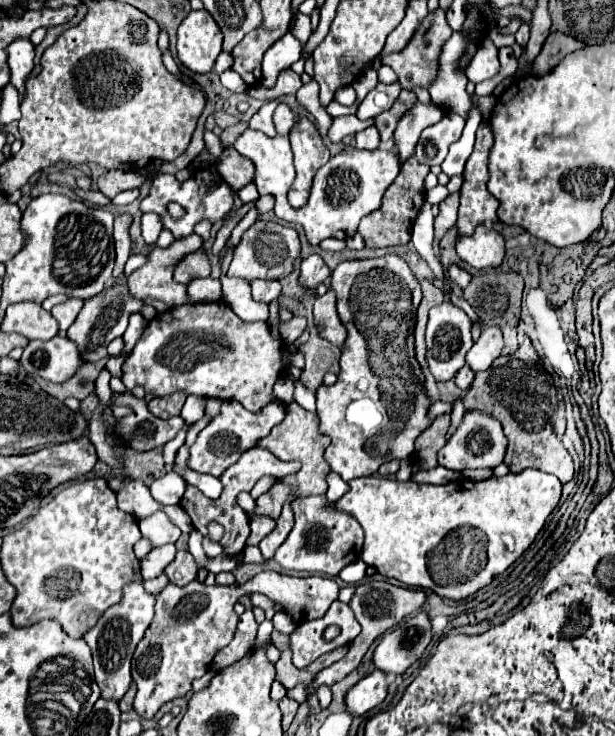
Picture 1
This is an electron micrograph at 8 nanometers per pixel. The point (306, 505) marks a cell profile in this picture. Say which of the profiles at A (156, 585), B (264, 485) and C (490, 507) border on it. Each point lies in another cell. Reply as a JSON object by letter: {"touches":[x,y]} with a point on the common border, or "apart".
{"A":"apart","B":"apart","C":{"touches":[357,521]}}

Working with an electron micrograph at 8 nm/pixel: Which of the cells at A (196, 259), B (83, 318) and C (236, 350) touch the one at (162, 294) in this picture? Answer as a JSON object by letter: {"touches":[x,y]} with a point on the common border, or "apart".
{"A":{"touches":[178,263]},"B":{"touches":[131,292]},"C":{"touches":[178,305]}}

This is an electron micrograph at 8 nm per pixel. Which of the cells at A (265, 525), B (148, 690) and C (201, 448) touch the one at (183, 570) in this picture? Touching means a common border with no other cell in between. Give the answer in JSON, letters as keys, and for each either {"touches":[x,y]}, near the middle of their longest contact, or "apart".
{"A":"apart","B":{"touches":[182,585]},"C":"apart"}

